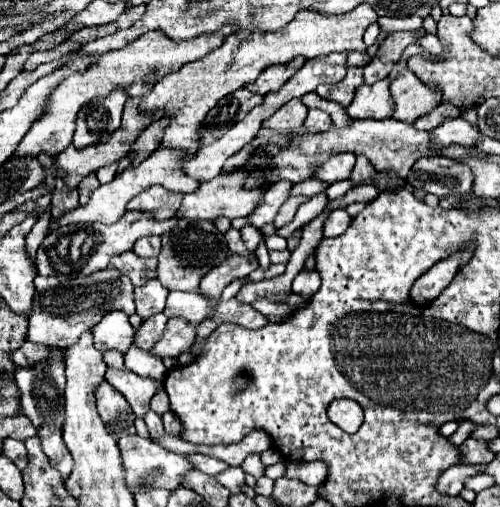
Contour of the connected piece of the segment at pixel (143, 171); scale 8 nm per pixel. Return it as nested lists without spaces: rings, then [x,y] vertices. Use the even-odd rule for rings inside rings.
[[[158,148],[156,152],[152,152],[144,162],[140,162],[138,166],[132,166],[128,170],[124,170],[120,176],[116,176],[112,182],[104,184],[104,186],[98,186],[94,192],[92,192],[92,198],[88,200],[86,206],[80,206],[68,214],[64,214],[58,222],[52,222],[50,228],[56,230],[58,226],[64,226],[64,224],[76,224],[76,222],[102,222],[102,224],[114,224],[116,218],[120,218],[124,212],[126,212],[126,204],[136,196],[140,194],[142,190],[146,190],[148,186],[152,184],[160,184],[168,190],[176,190],[176,192],[194,192],[200,184],[194,180],[194,178],[188,178],[184,176],[182,172],[182,166],[184,166],[184,160],[180,160],[182,156],[182,150],[176,150],[176,148]]]

